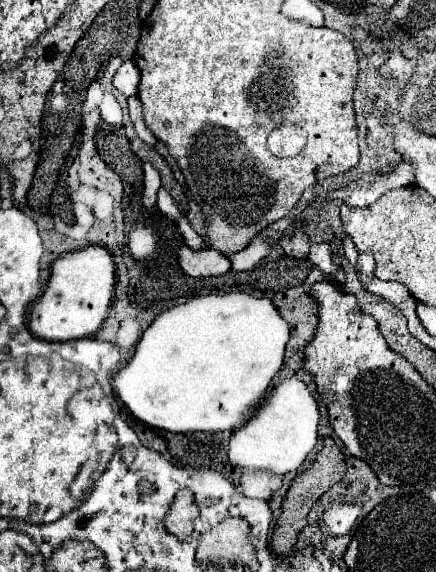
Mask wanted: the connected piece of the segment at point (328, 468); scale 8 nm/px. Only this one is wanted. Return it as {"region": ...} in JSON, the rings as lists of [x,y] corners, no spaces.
{"region":[[[326,437],[324,439],[324,447],[316,453],[316,459],[314,463],[310,465],[310,469],[298,473],[294,479],[292,479],[292,485],[286,493],[286,499],[282,501],[282,513],[274,525],[274,531],[272,531],[272,539],[270,539],[270,547],[274,553],[278,555],[288,555],[294,545],[296,545],[296,539],[298,539],[298,533],[306,527],[308,523],[308,513],[312,509],[312,505],[332,487],[336,485],[336,455],[340,455],[342,449],[340,445],[332,439],[332,437]]]}

